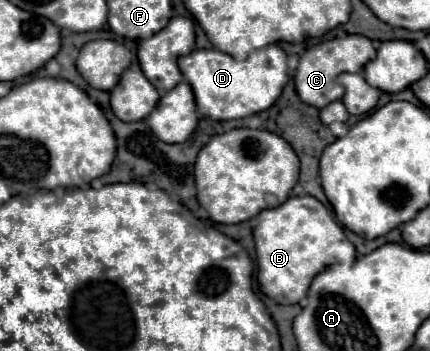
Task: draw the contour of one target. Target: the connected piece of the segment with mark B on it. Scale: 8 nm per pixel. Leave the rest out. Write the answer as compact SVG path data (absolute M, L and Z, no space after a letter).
M290 196L284 204L262 210L254 228L258 282L262 292L278 304L298 304L318 272L332 264L352 264L356 250L344 236L336 216L314 196Z

